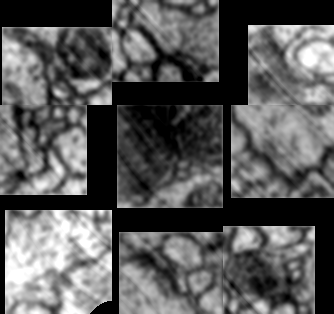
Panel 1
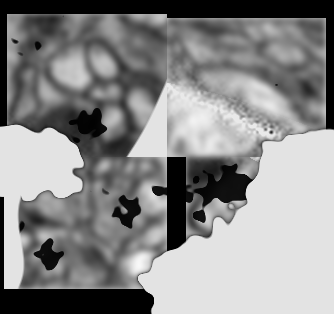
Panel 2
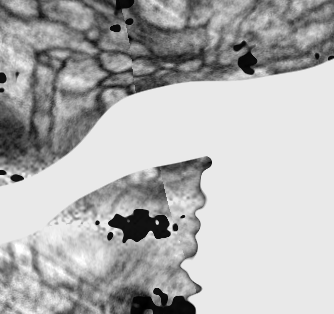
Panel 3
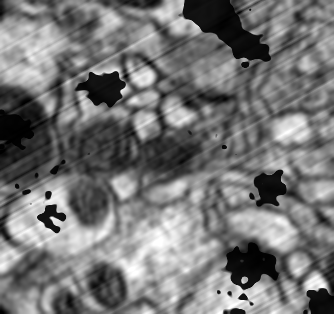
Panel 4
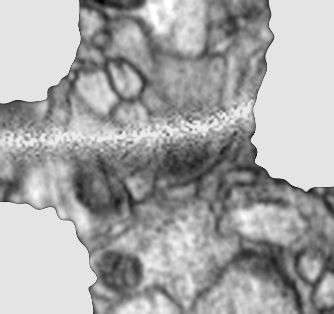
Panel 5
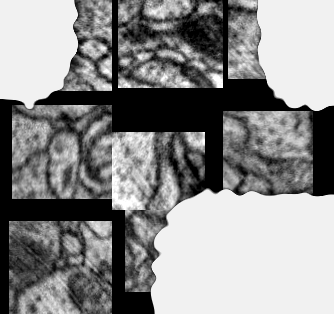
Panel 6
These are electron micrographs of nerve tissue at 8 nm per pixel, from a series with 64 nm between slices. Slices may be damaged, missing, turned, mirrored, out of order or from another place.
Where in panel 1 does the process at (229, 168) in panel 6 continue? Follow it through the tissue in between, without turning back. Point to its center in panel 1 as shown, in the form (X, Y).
(139, 47)

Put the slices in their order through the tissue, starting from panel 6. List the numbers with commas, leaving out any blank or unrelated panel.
6, 3, 5, 4, 2, 1

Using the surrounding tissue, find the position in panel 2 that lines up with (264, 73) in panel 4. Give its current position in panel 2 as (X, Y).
(89, 208)

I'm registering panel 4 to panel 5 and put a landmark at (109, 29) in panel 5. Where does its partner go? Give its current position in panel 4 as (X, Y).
(126, 27)

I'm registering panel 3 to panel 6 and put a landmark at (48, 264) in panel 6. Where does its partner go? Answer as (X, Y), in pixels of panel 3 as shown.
(14, 148)

